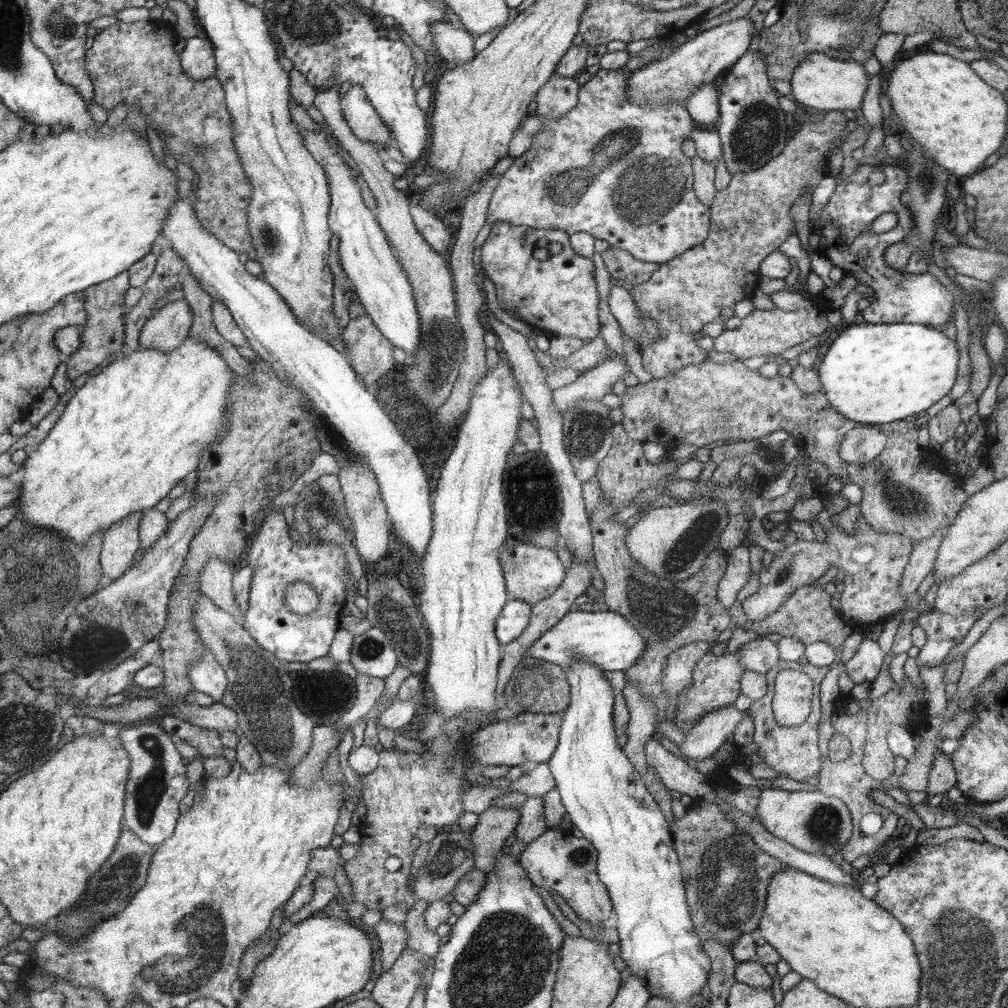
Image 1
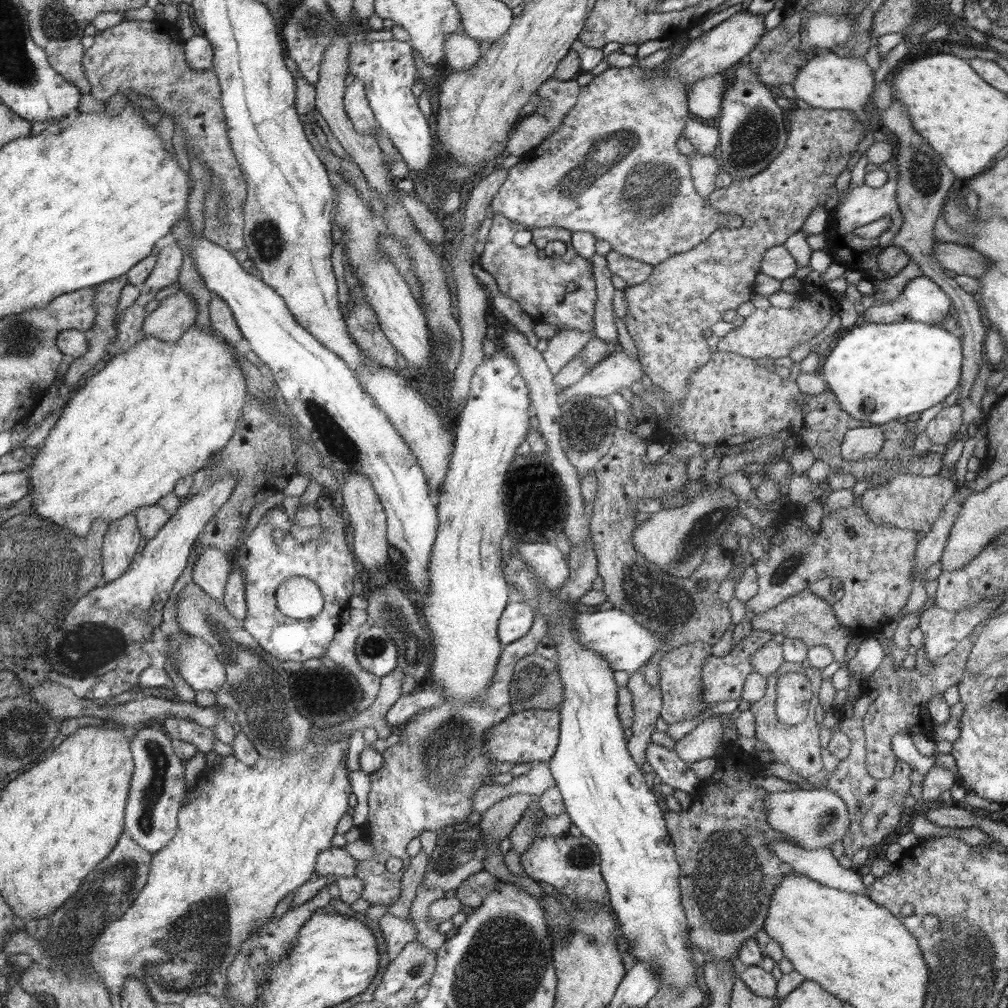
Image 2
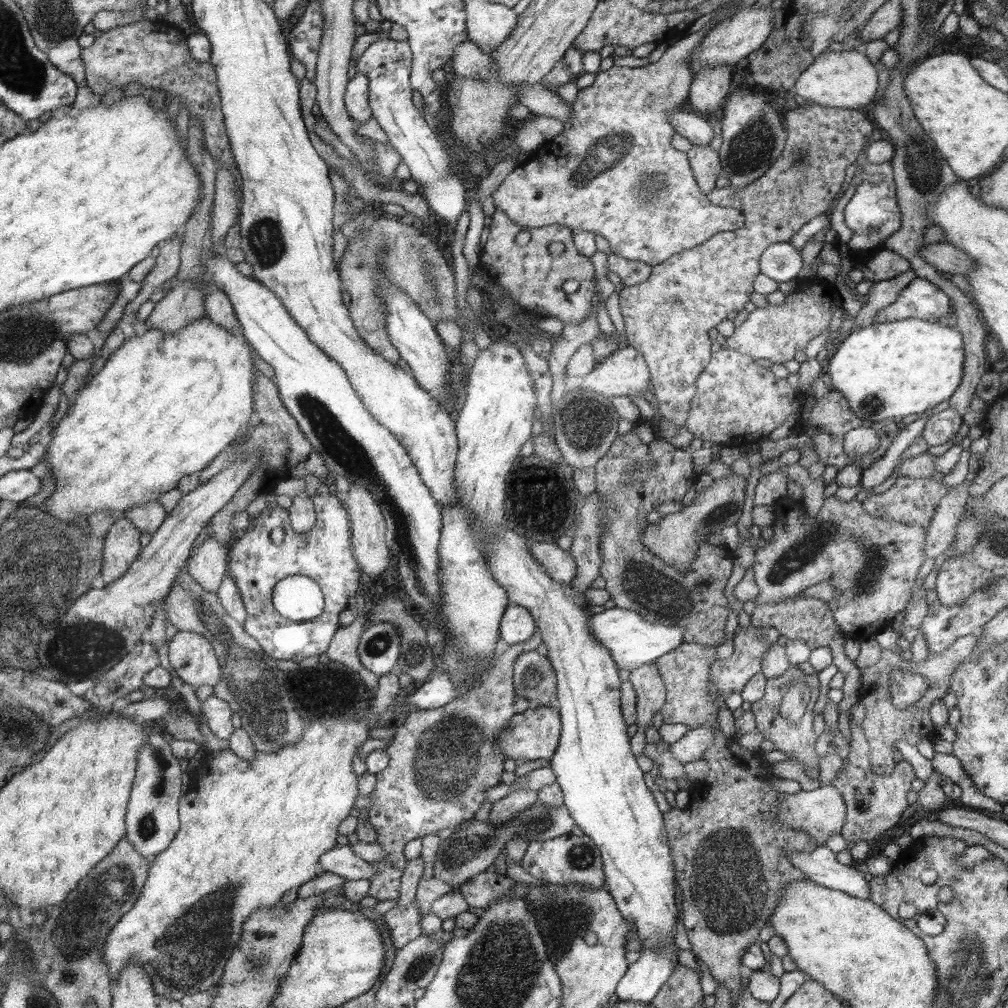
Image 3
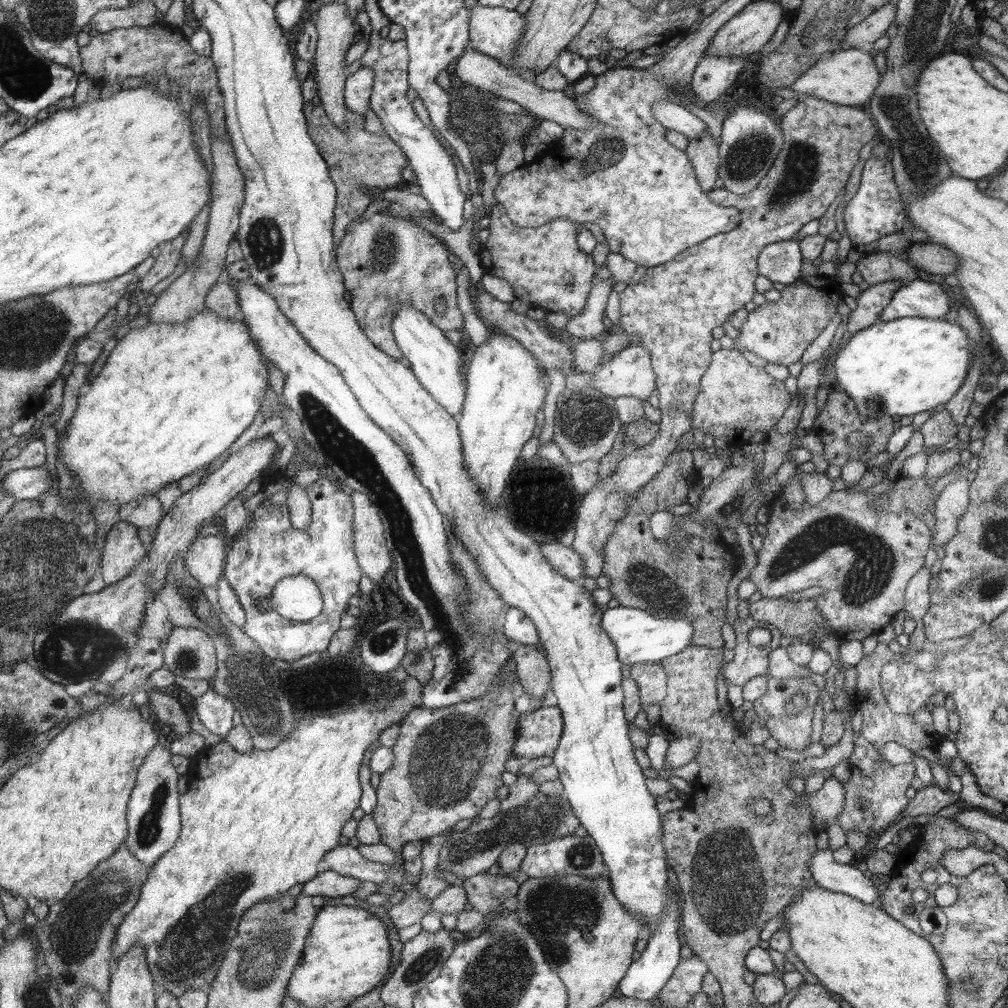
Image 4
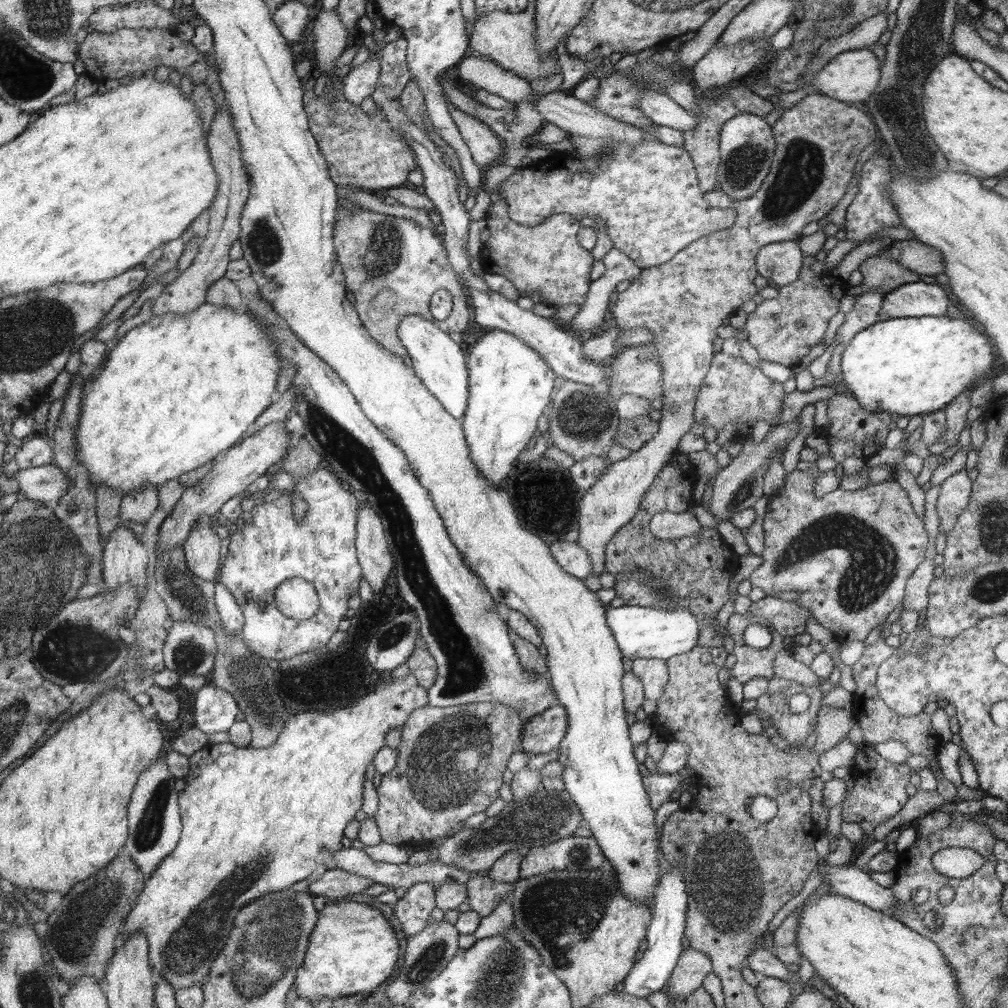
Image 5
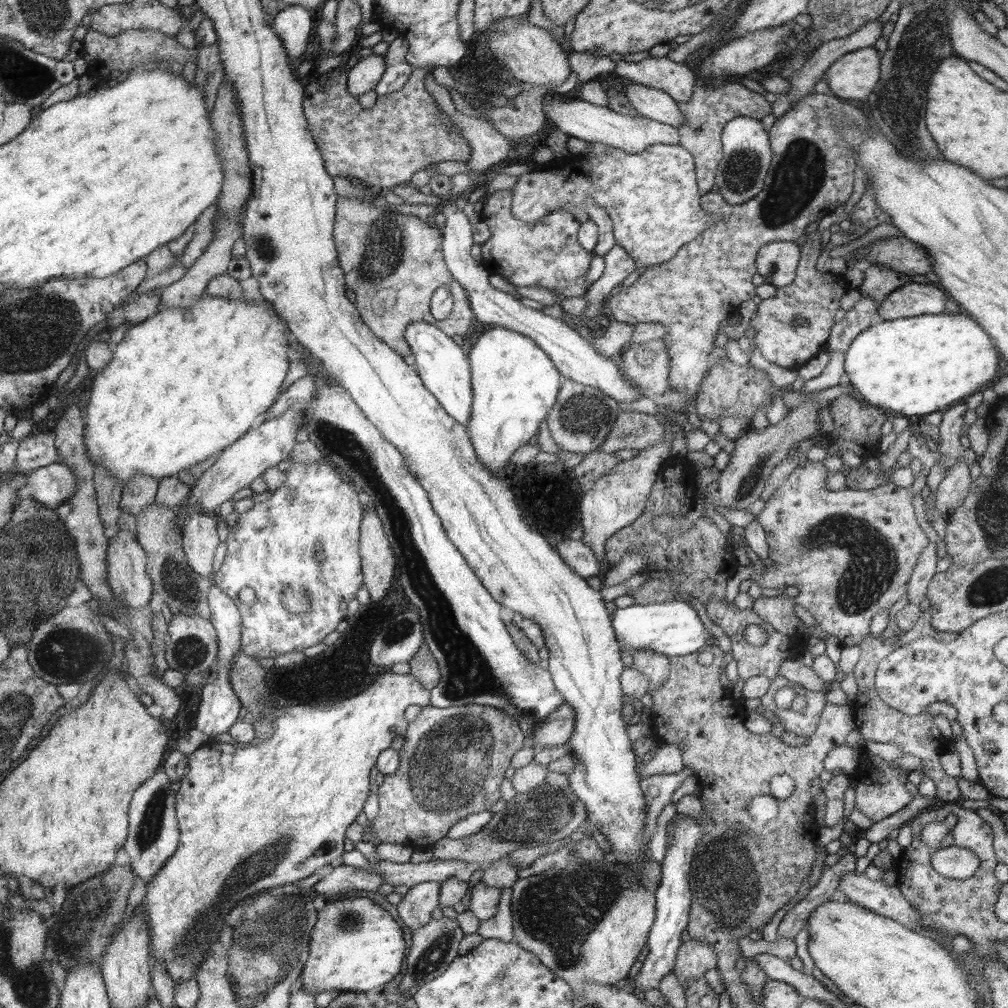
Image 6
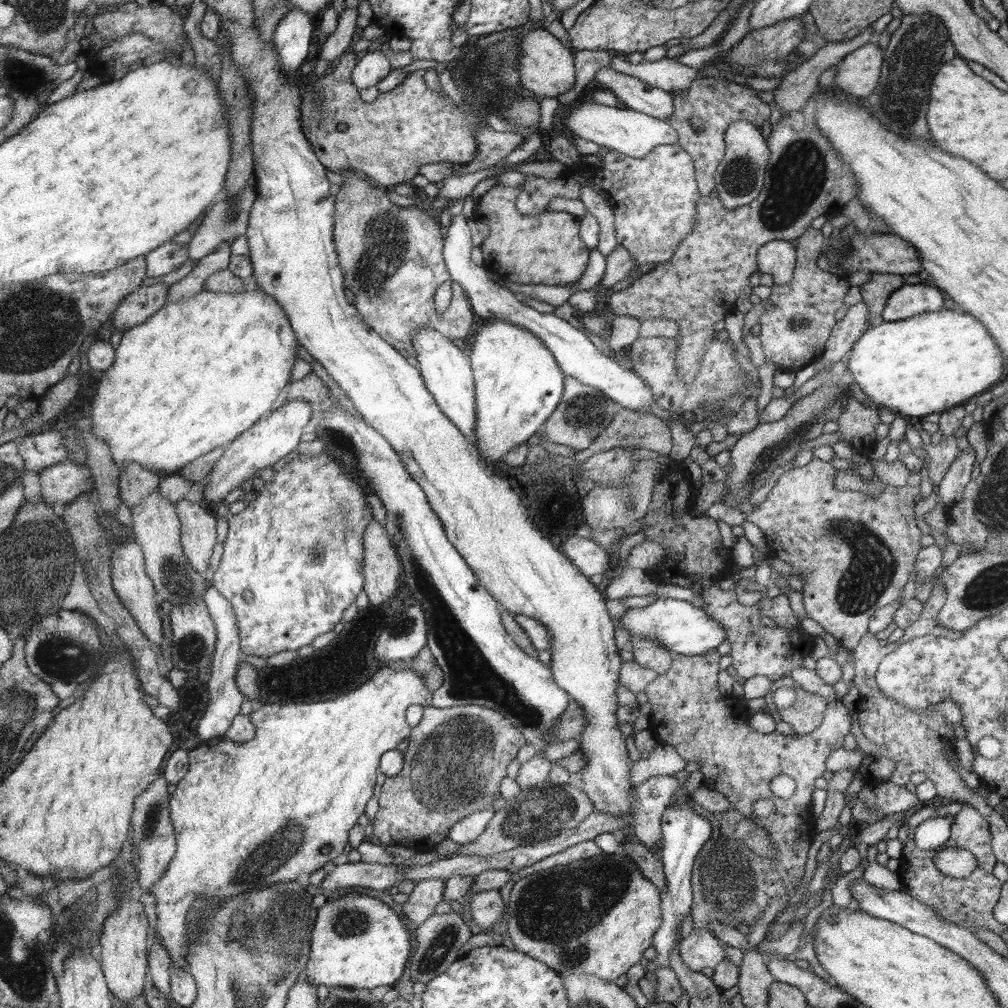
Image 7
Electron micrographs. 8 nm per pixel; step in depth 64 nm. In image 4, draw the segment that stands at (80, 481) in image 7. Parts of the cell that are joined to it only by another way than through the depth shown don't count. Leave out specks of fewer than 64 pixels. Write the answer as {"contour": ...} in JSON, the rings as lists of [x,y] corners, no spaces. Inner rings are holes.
{"contour":[[[45,466],[15,470],[1,481],[5,491],[16,496],[17,501],[36,500],[46,494],[53,483]]]}

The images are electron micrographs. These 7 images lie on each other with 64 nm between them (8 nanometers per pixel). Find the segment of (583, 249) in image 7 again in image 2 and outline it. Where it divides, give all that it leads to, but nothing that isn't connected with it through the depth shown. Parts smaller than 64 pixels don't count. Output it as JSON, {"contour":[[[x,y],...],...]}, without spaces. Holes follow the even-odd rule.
{"contour":[[[500,213],[494,214],[492,226],[486,237],[484,252],[479,256],[478,263],[496,280],[498,290],[516,300],[525,314],[536,322],[554,324],[560,330],[576,330],[586,332],[592,328],[596,291],[592,282],[592,261],[580,256],[571,243],[571,232],[565,228],[546,227],[531,228],[534,239],[560,240],[566,244],[566,253],[558,258],[550,257],[539,250],[535,243],[525,247],[518,246],[512,240],[516,232],[523,227],[515,221],[508,220]],[[574,282],[576,289],[567,291],[567,284]]]}

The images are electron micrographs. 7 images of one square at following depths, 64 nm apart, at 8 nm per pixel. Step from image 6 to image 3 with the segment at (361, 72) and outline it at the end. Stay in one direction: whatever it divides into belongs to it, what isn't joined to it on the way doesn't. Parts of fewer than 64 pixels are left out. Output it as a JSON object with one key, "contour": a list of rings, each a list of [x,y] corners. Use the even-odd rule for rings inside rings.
{"contour":[[[364,73],[356,75],[347,84],[346,105],[352,120],[358,125],[366,123],[368,119],[374,116],[370,107],[370,98],[368,97],[368,76]]]}

